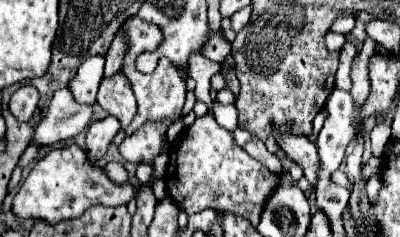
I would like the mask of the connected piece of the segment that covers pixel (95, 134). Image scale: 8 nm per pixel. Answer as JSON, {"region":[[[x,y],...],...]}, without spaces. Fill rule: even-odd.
{"region":[[[106,116],[104,120],[96,120],[88,126],[88,130],[86,130],[86,156],[92,164],[106,154],[110,142],[118,130],[120,130],[120,126],[116,124],[116,120],[112,116]]]}

